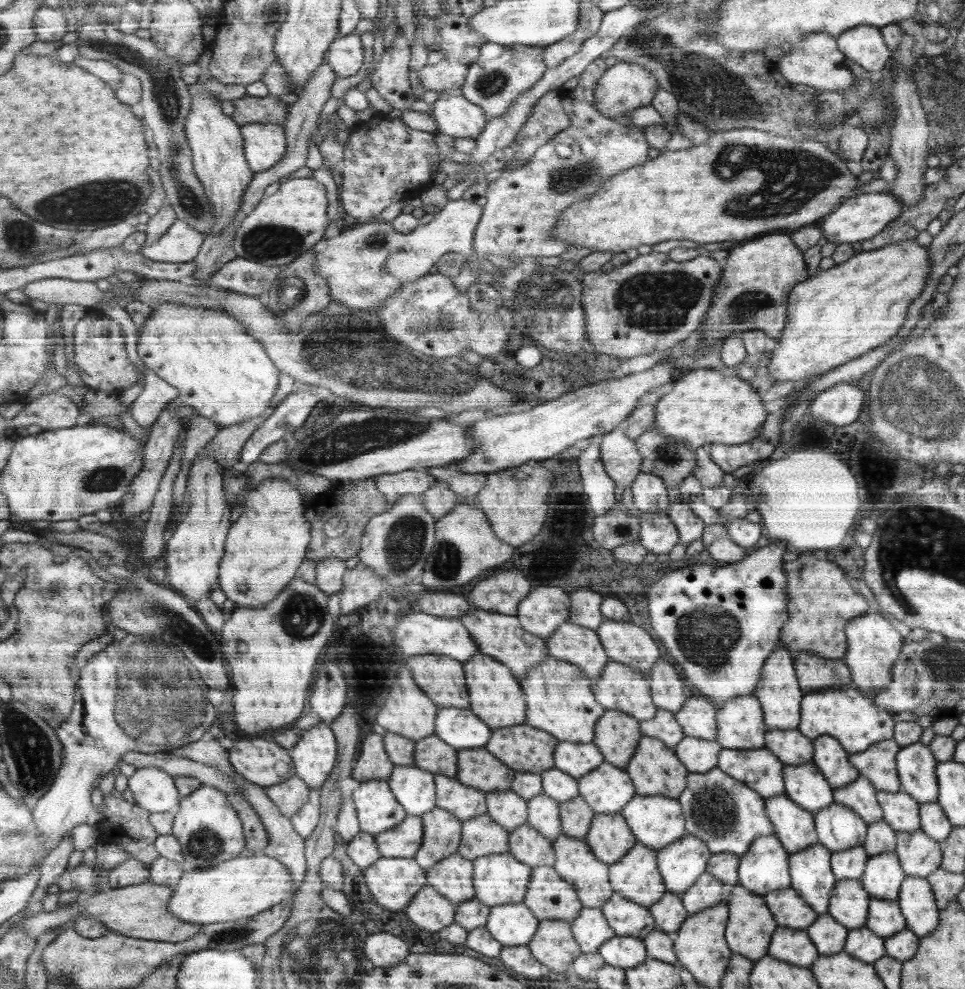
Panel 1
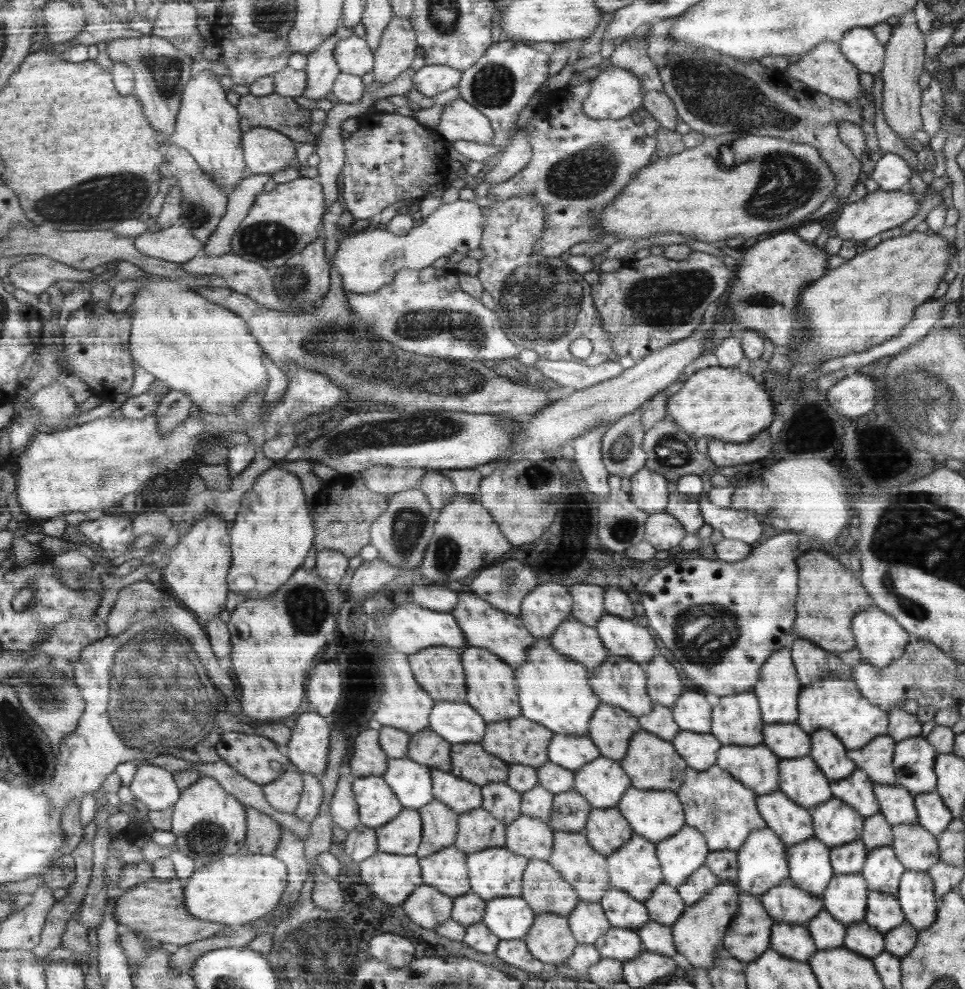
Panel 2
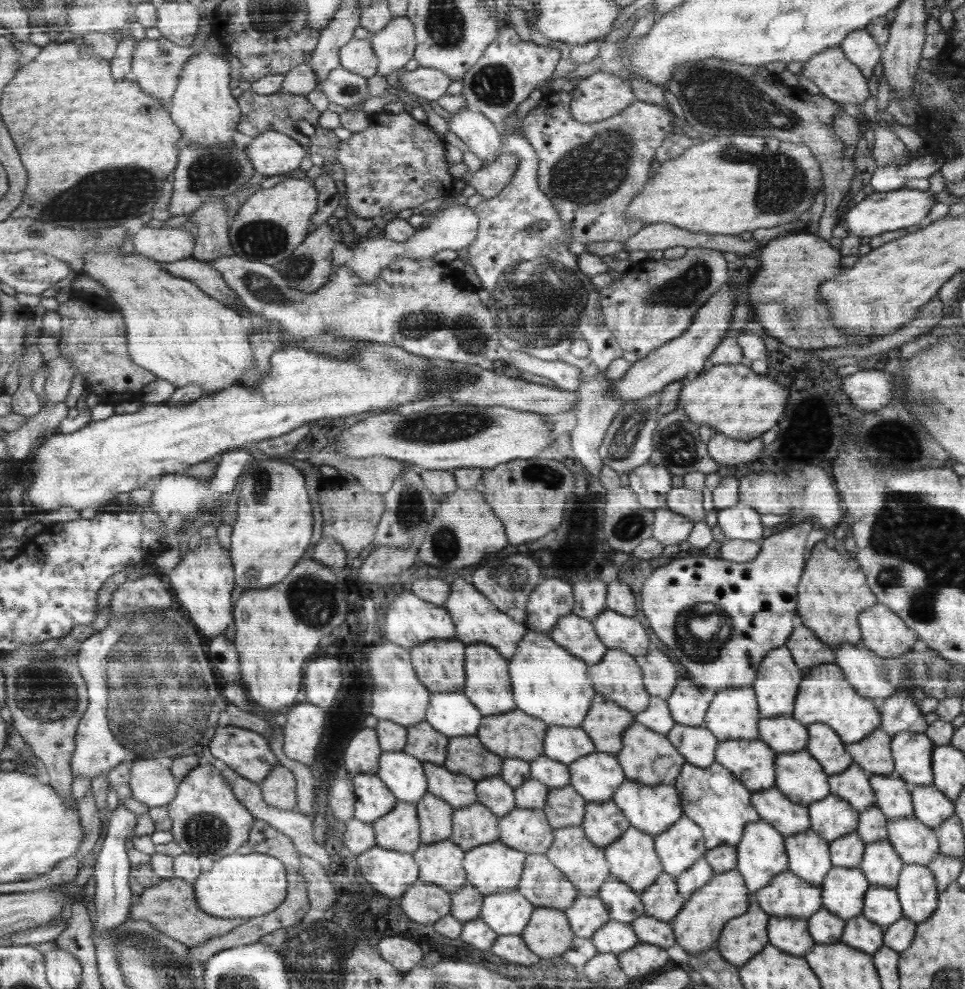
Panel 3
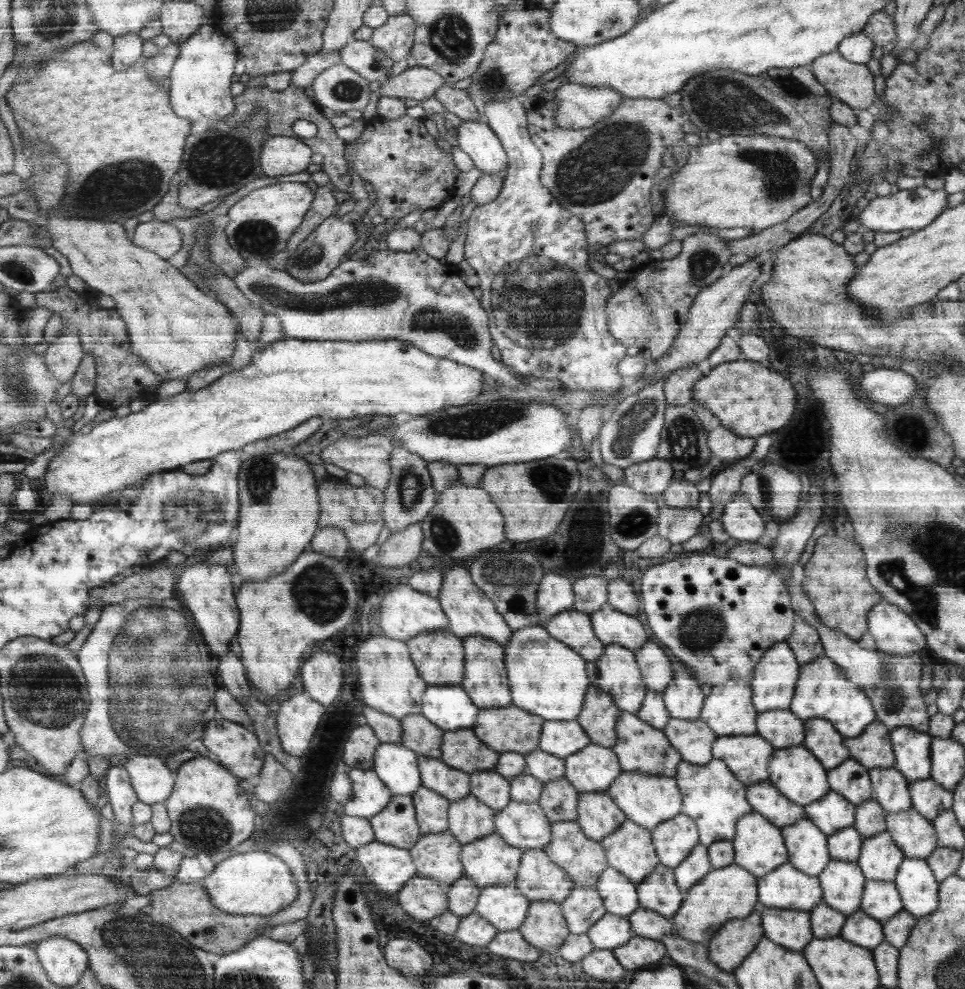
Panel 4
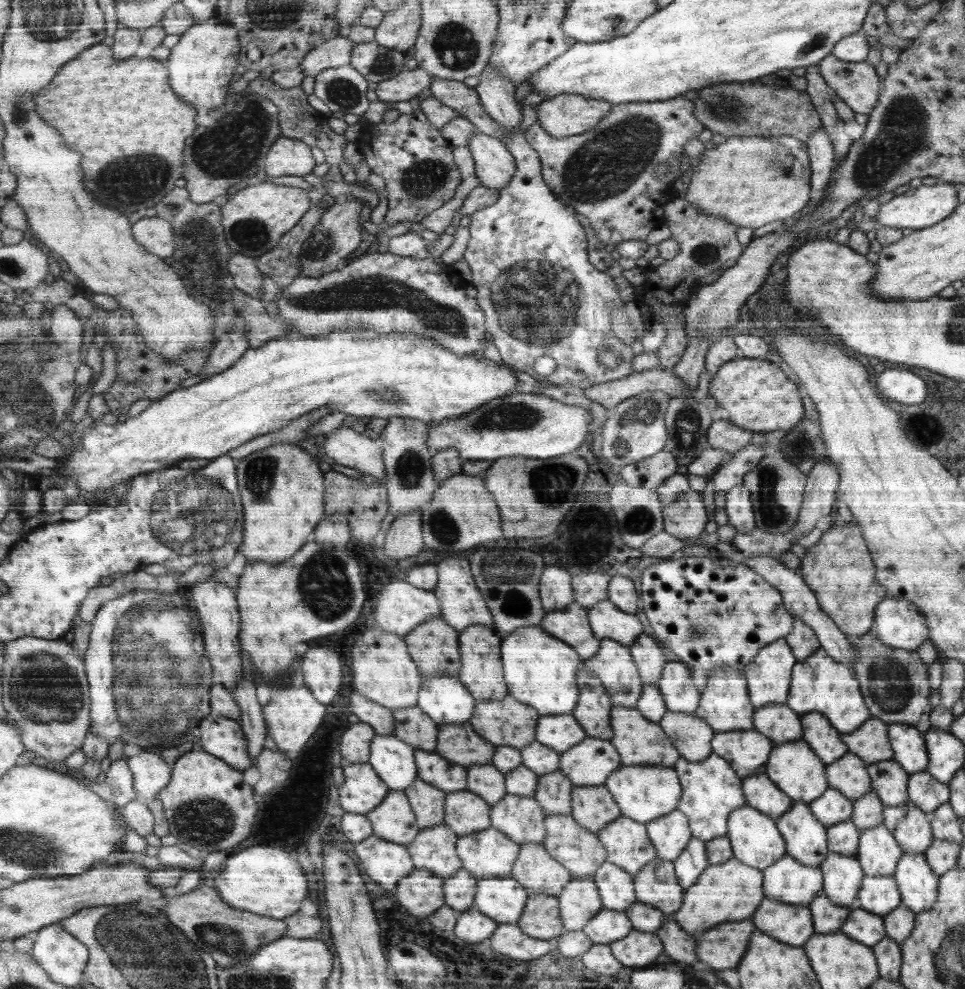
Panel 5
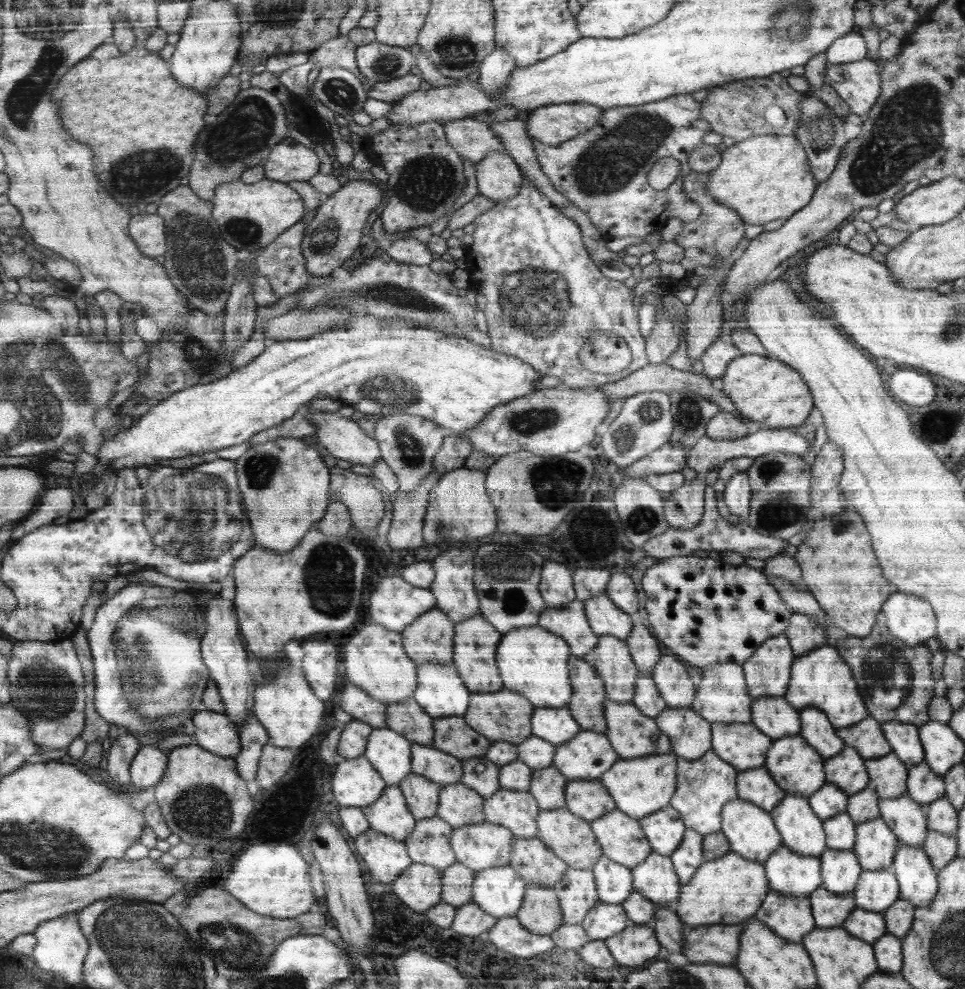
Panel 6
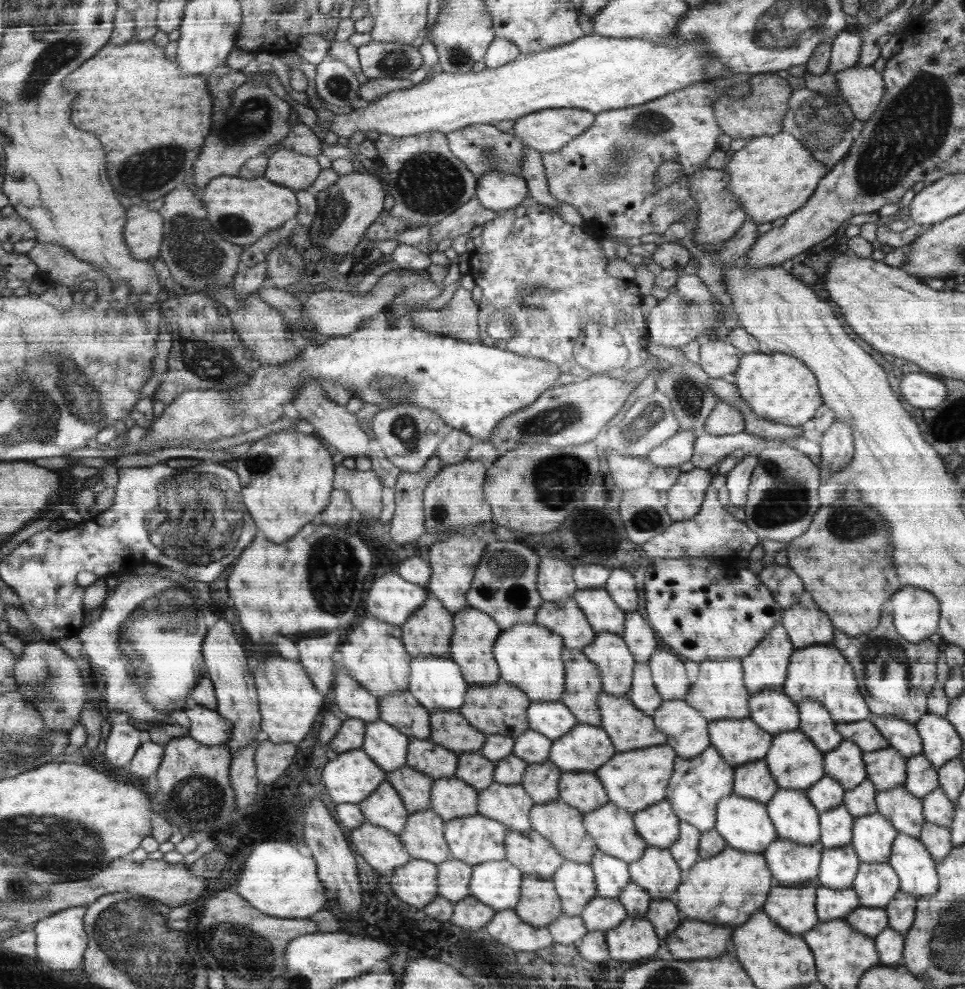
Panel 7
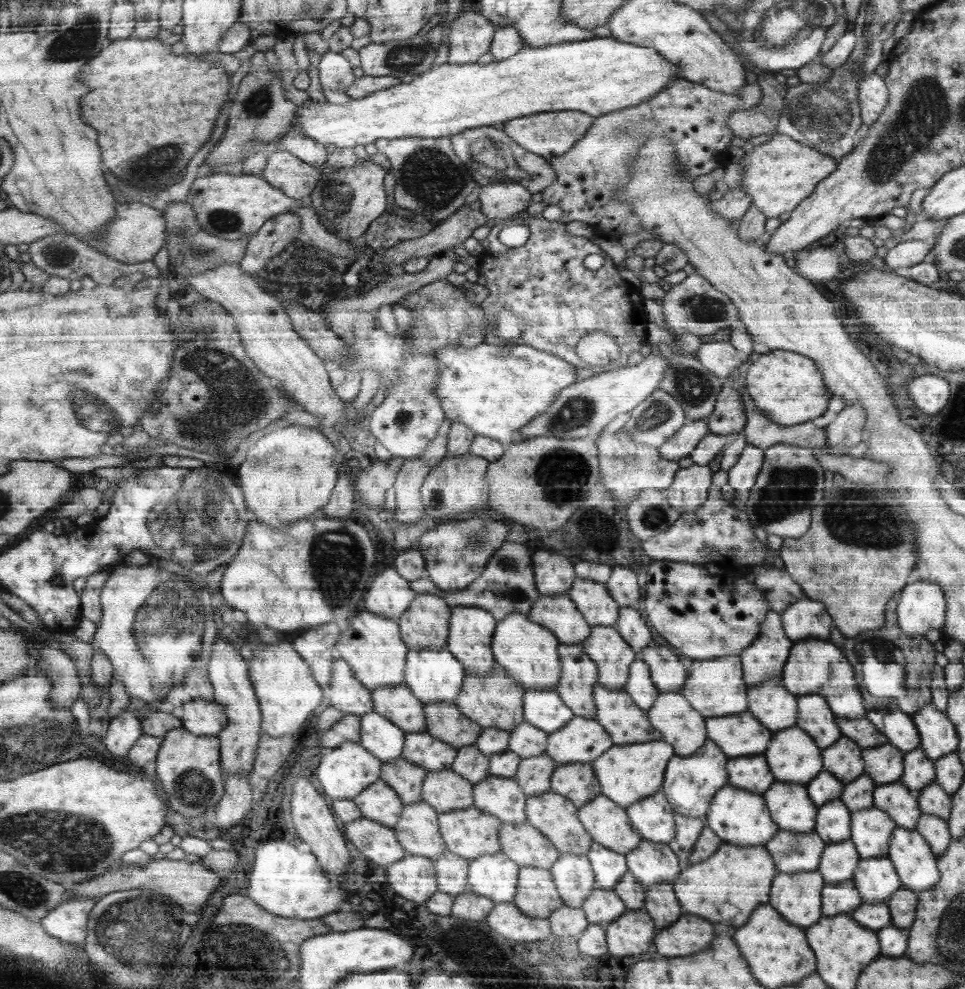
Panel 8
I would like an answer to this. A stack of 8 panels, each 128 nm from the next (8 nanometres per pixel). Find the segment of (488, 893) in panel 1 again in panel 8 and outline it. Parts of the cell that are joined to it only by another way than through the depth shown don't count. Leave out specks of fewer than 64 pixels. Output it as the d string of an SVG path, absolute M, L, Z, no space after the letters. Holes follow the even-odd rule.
M474 805L470 809L439 813L439 828L442 831L447 850L462 858L474 860L484 854L501 852L502 843L499 841L501 821L497 817L485 814Z

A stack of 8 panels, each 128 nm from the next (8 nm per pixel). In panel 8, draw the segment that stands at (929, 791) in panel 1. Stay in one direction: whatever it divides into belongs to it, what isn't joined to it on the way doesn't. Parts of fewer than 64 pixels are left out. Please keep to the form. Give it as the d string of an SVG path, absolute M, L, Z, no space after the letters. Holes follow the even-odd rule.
M898 706L871 710L866 717L871 719L880 732L886 734L892 745L900 751L907 753L919 749L922 745L922 736L914 718Z

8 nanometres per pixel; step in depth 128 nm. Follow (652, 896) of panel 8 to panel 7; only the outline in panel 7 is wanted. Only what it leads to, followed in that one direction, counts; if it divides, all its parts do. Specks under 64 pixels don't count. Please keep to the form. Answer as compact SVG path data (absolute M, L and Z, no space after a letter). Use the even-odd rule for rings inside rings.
M668 898L651 899L645 918L654 924L655 930L659 932L660 940L666 940L666 936L684 921L676 904Z

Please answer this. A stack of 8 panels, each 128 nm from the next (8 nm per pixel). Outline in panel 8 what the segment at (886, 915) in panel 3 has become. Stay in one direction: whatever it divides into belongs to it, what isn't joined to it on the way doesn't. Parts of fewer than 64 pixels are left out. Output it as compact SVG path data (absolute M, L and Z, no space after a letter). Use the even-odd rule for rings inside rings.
M887 856L861 858L852 882L865 903L885 902L902 888L899 873Z

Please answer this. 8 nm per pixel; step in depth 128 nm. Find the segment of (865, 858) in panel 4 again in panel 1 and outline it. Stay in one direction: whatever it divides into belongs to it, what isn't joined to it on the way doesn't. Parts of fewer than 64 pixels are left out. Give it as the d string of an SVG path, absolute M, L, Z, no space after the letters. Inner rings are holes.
M884 852L869 857L860 880L873 898L898 902L906 878L907 873L899 861L899 855Z

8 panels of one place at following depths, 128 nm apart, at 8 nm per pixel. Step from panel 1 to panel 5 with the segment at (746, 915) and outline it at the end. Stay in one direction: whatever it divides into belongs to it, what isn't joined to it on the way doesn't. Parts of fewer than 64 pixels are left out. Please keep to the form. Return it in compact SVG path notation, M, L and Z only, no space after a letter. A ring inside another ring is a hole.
M754 917L715 925L698 938L696 957L717 972L736 969L757 929Z

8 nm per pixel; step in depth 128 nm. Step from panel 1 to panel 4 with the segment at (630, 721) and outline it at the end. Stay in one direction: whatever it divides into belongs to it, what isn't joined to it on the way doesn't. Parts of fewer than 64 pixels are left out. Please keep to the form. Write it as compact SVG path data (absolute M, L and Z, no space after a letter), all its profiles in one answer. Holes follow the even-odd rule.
M588 684L584 706L578 718L575 718L591 737L591 744L614 747L619 740L618 722L622 711L604 690L594 684Z

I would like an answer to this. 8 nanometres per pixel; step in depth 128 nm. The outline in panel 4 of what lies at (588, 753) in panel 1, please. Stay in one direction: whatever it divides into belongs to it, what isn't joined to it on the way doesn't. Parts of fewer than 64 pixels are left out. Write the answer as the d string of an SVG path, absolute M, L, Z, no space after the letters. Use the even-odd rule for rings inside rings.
M574 719L571 721L546 721L539 740L539 750L567 760L591 744L587 731Z

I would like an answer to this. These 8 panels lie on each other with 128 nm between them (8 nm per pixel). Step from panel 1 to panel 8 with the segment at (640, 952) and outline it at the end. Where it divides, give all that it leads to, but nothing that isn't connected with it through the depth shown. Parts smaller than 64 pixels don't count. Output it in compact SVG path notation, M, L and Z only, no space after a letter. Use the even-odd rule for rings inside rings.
M596 886L593 892L582 902L589 924L610 925L626 913L626 903L614 891L601 890Z

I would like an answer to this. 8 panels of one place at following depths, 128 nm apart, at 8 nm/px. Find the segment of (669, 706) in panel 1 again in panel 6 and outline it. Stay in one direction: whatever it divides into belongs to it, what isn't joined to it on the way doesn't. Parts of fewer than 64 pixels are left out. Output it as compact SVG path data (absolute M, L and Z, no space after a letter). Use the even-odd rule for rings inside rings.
M637 621L630 636L624 640L630 647L631 658L636 662L636 666L639 666L644 674L651 675L656 662L660 660L660 648L658 642L650 636L646 625L642 626L640 621Z

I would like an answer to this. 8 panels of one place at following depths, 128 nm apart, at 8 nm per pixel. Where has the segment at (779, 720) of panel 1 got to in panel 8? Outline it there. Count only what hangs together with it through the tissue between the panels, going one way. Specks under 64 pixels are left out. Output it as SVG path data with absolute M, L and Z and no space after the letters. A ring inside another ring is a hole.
M772 610L772 614L768 614L768 622L764 622L764 634L760 634L760 642L756 642L756 646L748 646L744 654L739 654L748 686L780 680L792 648L794 641L787 637L782 614Z

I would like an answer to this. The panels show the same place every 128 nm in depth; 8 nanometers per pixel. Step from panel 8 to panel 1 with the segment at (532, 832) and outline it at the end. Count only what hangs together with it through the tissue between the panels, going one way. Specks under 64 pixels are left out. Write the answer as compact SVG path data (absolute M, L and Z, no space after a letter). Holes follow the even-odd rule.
M534 866L523 903L540 920L574 921L583 910L578 892L552 866Z

